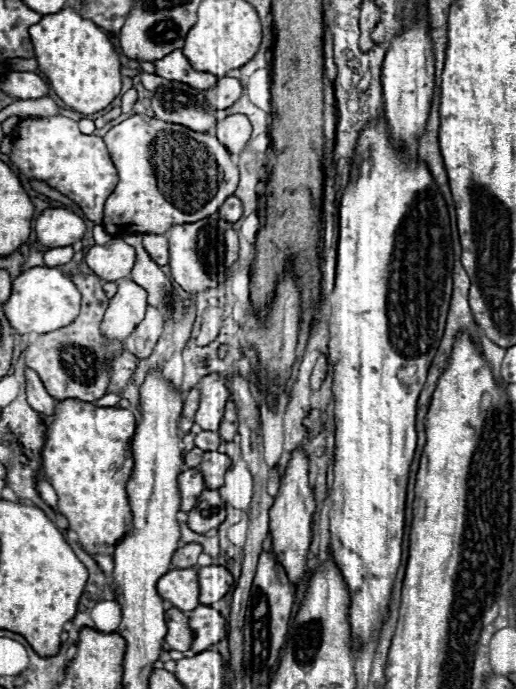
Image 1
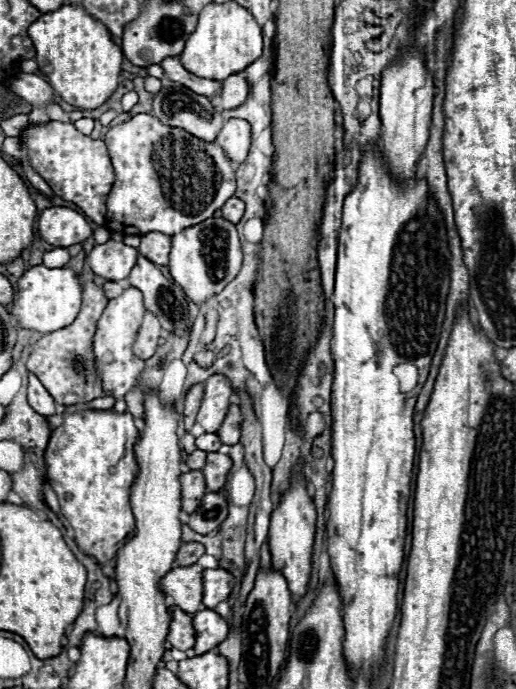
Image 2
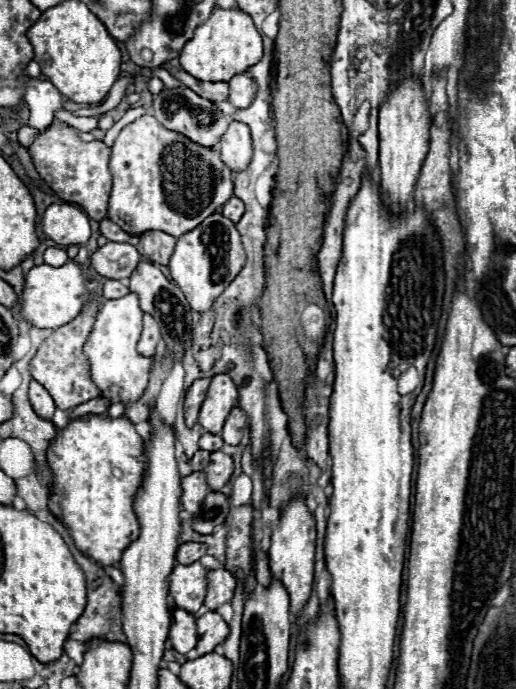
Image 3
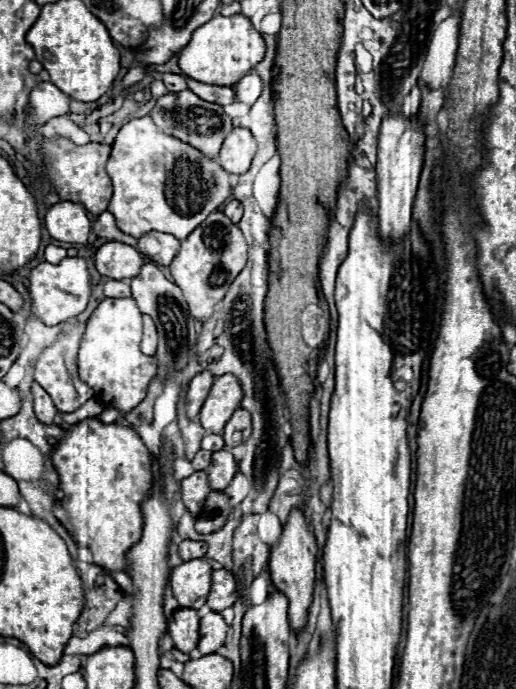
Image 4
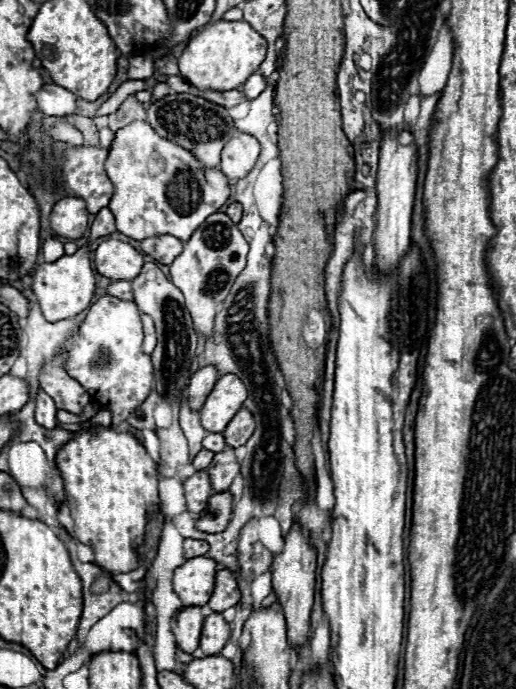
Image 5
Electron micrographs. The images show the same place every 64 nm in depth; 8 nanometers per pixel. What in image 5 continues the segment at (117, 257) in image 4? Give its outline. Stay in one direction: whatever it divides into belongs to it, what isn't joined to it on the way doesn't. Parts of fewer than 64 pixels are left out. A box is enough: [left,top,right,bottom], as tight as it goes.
[94,240,144,280]

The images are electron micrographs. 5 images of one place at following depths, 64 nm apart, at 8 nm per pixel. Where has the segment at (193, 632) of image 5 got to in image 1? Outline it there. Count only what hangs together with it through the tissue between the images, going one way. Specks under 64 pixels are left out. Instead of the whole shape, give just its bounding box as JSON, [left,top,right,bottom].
[164,608,192,652]

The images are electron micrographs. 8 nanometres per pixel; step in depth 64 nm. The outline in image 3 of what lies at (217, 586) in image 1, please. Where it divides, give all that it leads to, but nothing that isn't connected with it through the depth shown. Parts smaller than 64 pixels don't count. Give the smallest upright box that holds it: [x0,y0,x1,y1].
[204,568,236,610]

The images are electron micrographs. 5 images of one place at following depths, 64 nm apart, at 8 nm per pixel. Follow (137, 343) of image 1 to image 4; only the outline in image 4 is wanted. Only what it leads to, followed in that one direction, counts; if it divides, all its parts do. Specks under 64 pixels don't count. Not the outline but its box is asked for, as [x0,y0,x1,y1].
[140,314,158,356]

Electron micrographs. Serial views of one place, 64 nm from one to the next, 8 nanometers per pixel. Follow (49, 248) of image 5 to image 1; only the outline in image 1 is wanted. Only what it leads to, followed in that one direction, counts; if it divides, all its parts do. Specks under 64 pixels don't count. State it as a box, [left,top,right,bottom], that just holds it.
[44,246,74,268]

